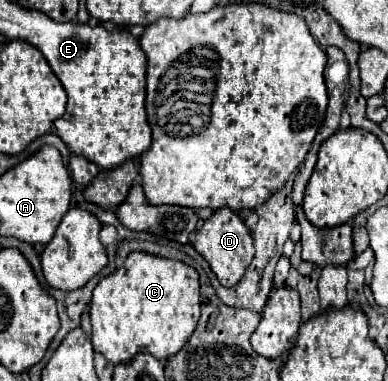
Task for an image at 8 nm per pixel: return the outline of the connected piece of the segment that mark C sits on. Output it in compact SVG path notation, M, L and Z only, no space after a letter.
M131 252L123 268L95 286L89 314L93 324L93 348L109 362L129 362L139 352L165 360L177 354L197 328L201 316L199 274L183 262Z

